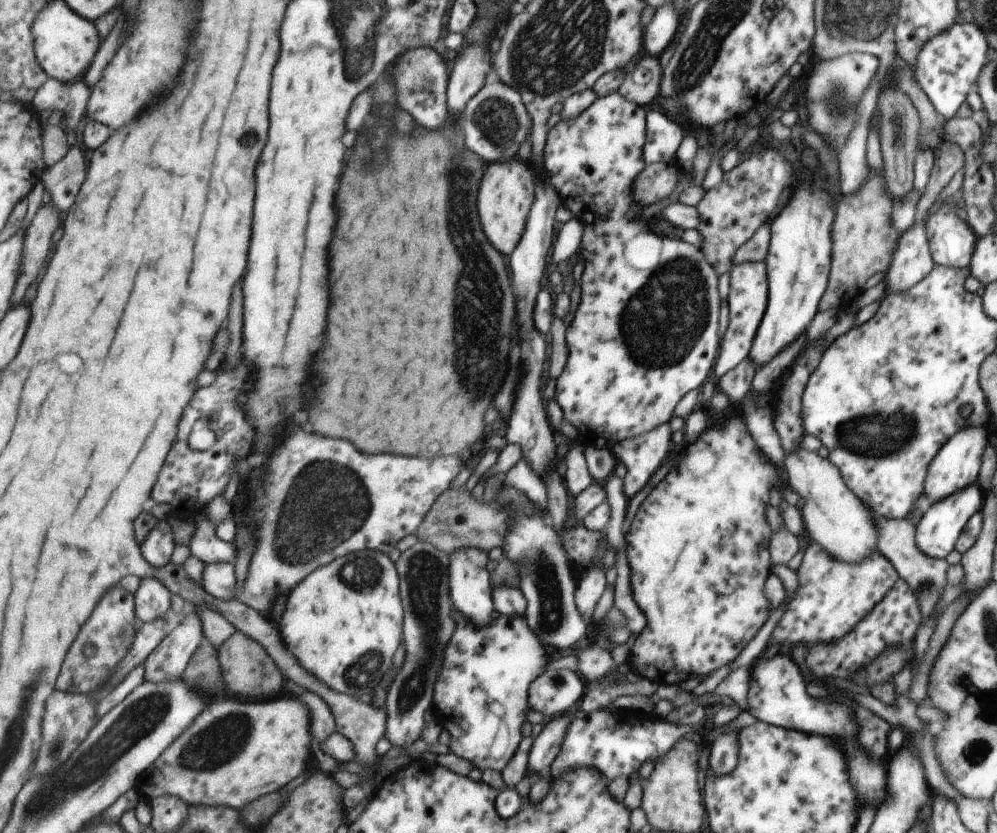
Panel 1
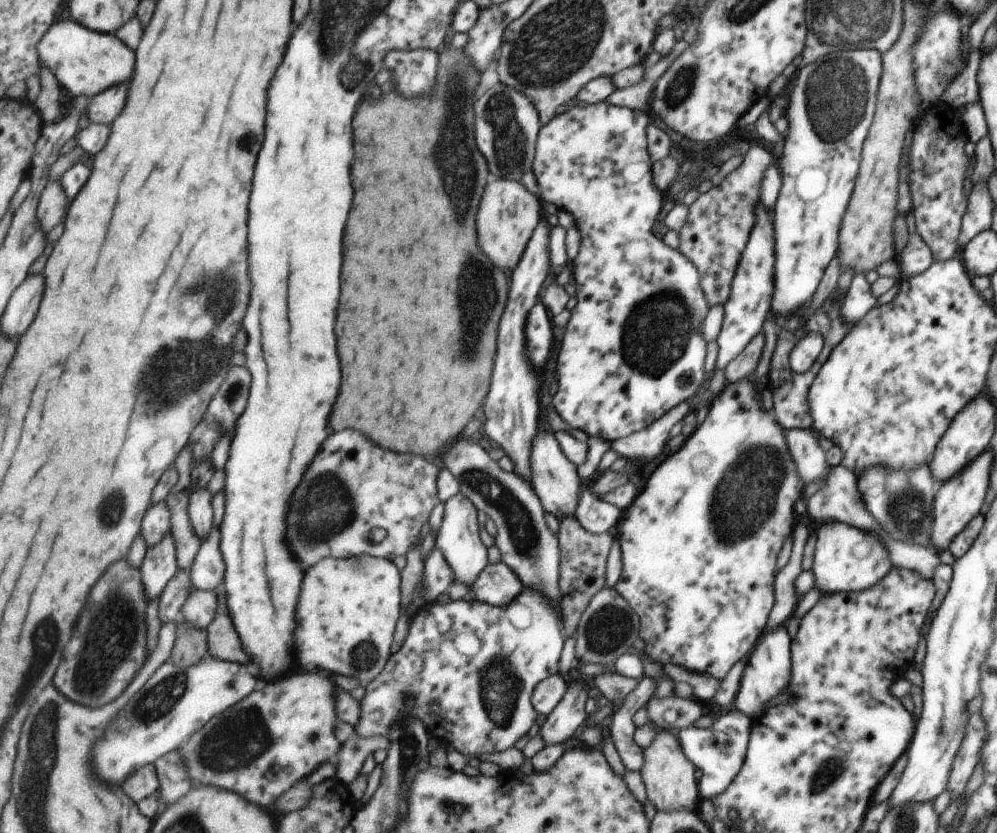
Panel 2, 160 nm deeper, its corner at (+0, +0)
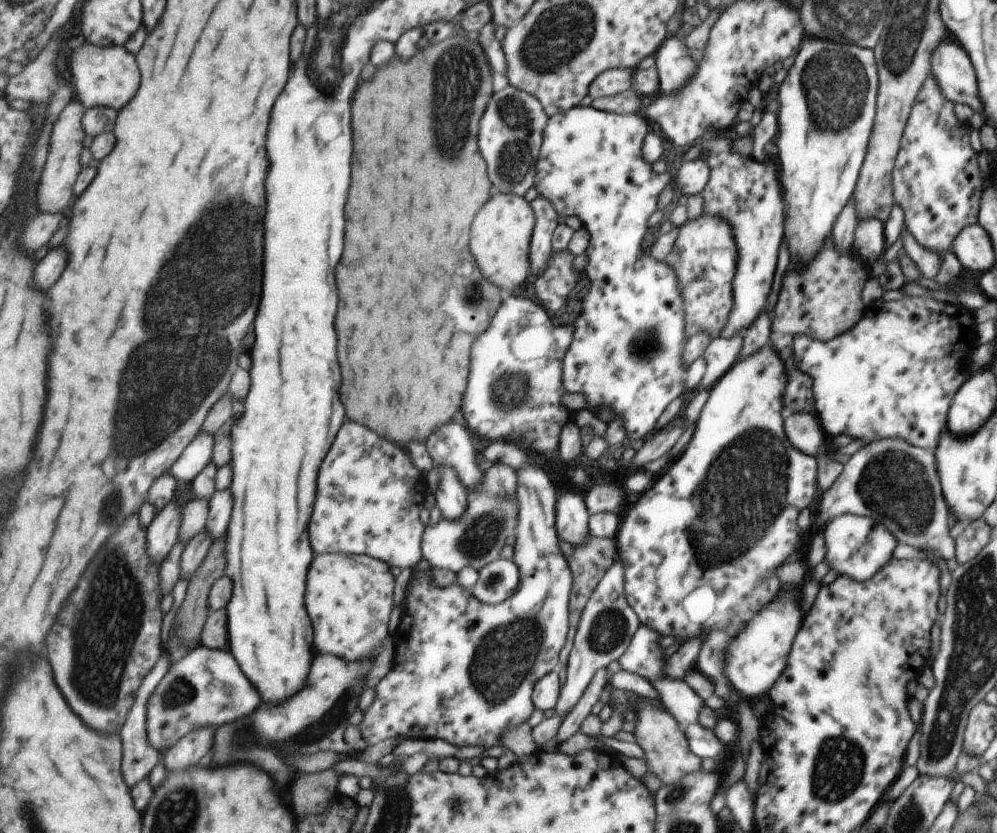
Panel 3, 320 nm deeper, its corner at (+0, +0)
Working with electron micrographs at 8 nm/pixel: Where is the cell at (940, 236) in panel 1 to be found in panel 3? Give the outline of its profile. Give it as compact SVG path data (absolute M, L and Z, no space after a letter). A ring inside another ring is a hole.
M928 76L910 112L894 167L894 200L901 206L904 229L922 248L937 254L950 249L958 235L971 224L978 223L981 176L977 154L969 144L969 128L953 114L953 103L943 97L937 82Z

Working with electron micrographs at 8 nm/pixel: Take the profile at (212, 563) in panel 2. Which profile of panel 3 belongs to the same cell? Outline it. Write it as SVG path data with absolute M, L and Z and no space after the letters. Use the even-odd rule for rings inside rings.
M230 488L216 491L210 500L210 515L206 528L214 540L213 545L227 532L227 526L233 514L233 506L235 506L235 498Z

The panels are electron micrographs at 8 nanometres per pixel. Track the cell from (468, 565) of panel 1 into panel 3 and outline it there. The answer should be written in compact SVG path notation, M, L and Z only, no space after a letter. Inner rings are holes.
M438 466L437 468L441 474L439 487L435 494L439 510L443 518L447 520L461 520L461 516L467 514L468 492L451 466Z

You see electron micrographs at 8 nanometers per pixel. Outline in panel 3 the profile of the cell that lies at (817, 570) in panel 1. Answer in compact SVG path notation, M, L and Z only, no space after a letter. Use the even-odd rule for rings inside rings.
M853 514L833 518L833 522L825 530L825 542L827 542L827 560L833 566L833 570L851 580L869 579L881 571L892 559L892 552L896 546L895 538L883 526L877 525L867 516Z

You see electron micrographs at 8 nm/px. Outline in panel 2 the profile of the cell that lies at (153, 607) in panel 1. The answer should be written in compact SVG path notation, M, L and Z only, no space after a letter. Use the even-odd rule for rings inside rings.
M166 534L158 544L150 546L141 564L142 579L148 599L161 599L167 583L178 573L176 540Z

